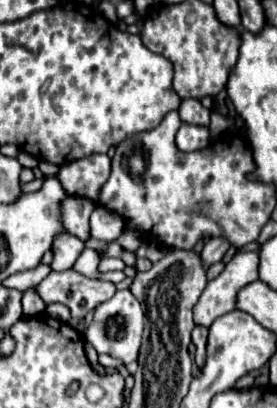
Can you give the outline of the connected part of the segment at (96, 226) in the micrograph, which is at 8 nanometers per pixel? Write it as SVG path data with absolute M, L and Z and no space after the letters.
M98 205L90 217L91 238L116 241L124 233L124 217Z

